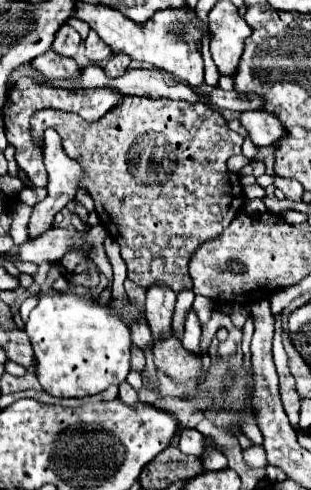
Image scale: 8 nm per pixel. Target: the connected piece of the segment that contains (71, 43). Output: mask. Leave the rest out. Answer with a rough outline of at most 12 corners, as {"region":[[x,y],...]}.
{"region":[[64,24],[54,38],[52,50],[74,56],[80,34]]}

